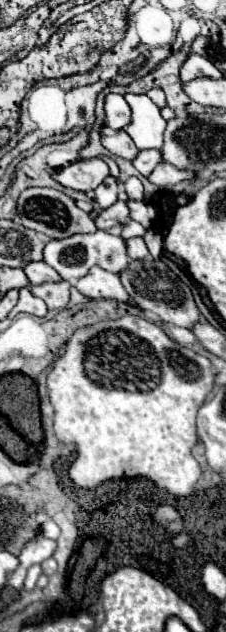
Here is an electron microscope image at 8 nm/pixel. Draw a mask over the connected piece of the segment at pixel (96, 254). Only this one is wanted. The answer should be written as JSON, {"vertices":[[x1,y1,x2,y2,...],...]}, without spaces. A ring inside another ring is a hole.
{"vertices":[[99,229,99,231,89,233,89,235,75,233,75,235,65,237,65,239,49,239,43,247,43,261,47,265,51,265,65,281,73,281,73,279,87,275,87,271,93,265,99,265,101,269,111,271,111,273,121,273,127,267,129,257,125,253,125,245,123,245,121,237,115,237,115,235]]}

